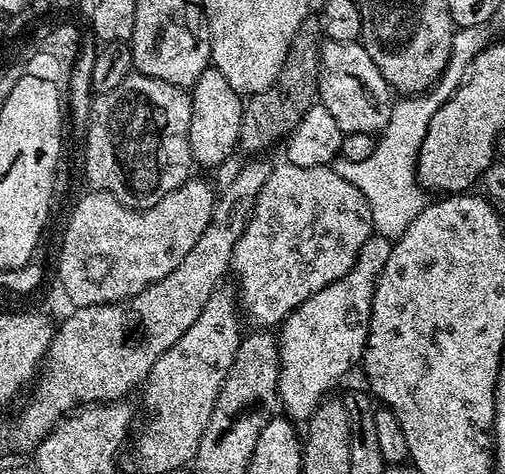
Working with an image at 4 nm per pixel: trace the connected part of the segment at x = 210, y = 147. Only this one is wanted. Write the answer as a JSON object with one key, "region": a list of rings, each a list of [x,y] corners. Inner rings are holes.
{"region":[[[213,68],[200,72],[200,80],[196,80],[190,90],[192,100],[192,120],[188,128],[190,154],[200,167],[215,168],[226,157],[235,153],[242,123],[243,95],[237,94],[224,80],[224,75]]]}

